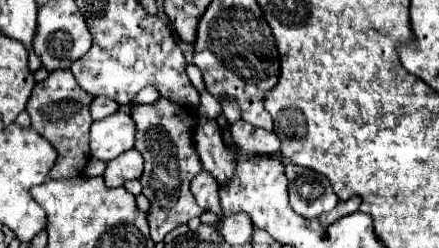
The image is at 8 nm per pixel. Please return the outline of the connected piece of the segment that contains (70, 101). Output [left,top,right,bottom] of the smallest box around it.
[27,70,93,178]

